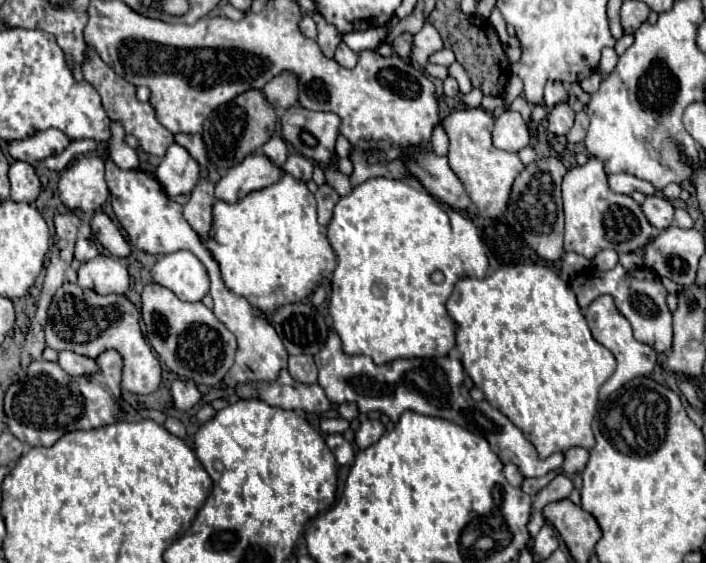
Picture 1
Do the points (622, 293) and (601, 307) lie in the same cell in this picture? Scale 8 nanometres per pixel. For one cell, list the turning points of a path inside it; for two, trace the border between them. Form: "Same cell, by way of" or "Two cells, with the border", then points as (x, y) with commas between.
Two cells, with the border (584, 312), (599, 295), (612, 295), (617, 309), (631, 323), (635, 339), (650, 345), (660, 354)

